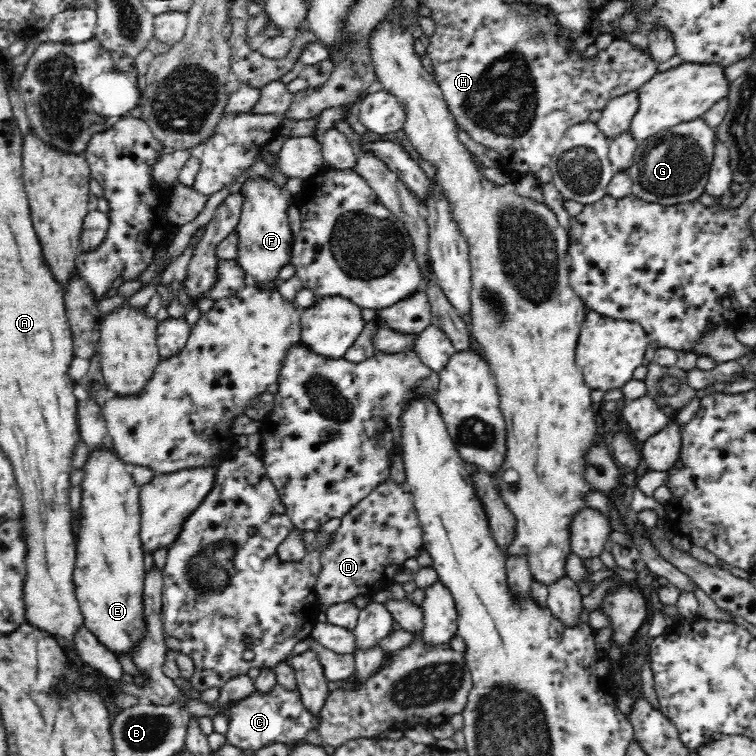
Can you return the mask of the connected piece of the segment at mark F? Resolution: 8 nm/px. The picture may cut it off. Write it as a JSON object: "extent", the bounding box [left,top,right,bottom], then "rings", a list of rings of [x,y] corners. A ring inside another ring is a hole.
{"extent":[235,177,294,291],"rings":[[[252,177],[247,180],[241,190],[245,194],[239,223],[235,233],[239,236],[239,251],[237,252],[237,263],[245,270],[249,278],[254,279],[254,287],[262,291],[276,291],[280,284],[280,269],[291,262],[294,236],[288,220],[288,200],[291,198],[286,189],[276,187],[273,181]]]}

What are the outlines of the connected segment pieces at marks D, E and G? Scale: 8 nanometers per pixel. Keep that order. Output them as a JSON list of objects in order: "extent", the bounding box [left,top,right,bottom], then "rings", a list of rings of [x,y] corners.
[{"extent":[316,479,423,605],"rings":[[[388,479],[379,484],[362,502],[352,508],[342,518],[342,525],[334,533],[330,548],[322,552],[322,572],[316,584],[317,595],[322,605],[335,605],[352,601],[358,596],[371,599],[382,590],[389,590],[397,580],[405,575],[405,560],[418,556],[423,549],[423,533],[417,514],[414,512],[413,498],[405,483],[401,485]]]},{"extent":[74,449,148,658],"rings":[[[94,449],[87,460],[85,477],[82,481],[82,506],[80,508],[80,528],[76,538],[76,566],[74,585],[76,598],[83,614],[85,632],[92,635],[116,658],[127,655],[144,642],[148,636],[143,590],[148,568],[148,558],[140,537],[141,505],[139,502],[139,486],[134,483],[129,466],[117,453],[106,449]]]},{"extent":[627,118,714,206],"rings":[[[702,118],[677,124],[640,140],[627,168],[632,179],[632,193],[662,206],[698,200],[709,181],[714,151],[714,129]]]}]

